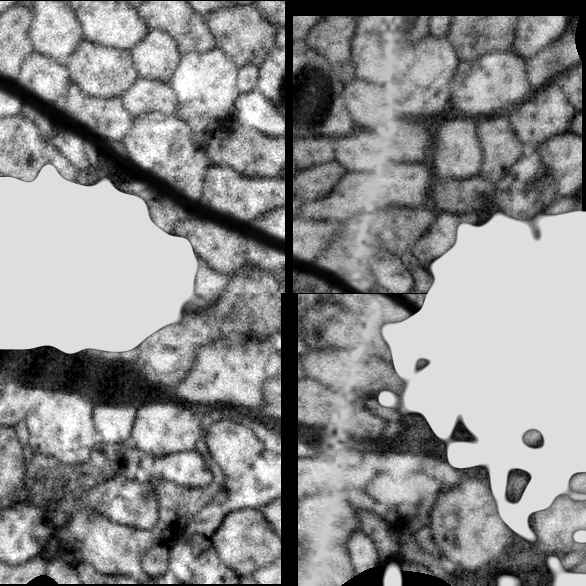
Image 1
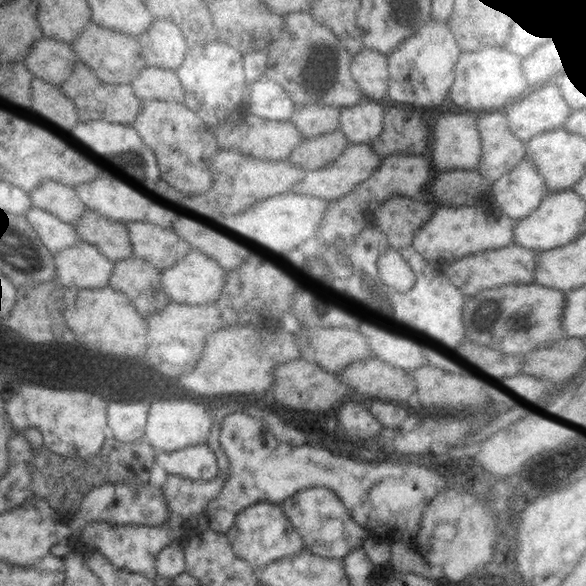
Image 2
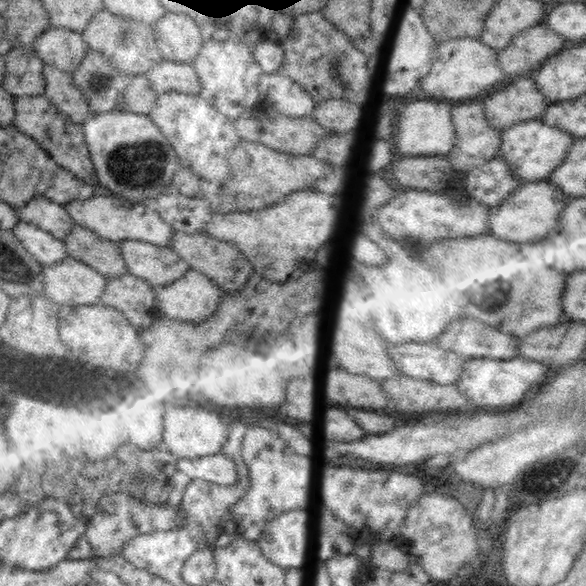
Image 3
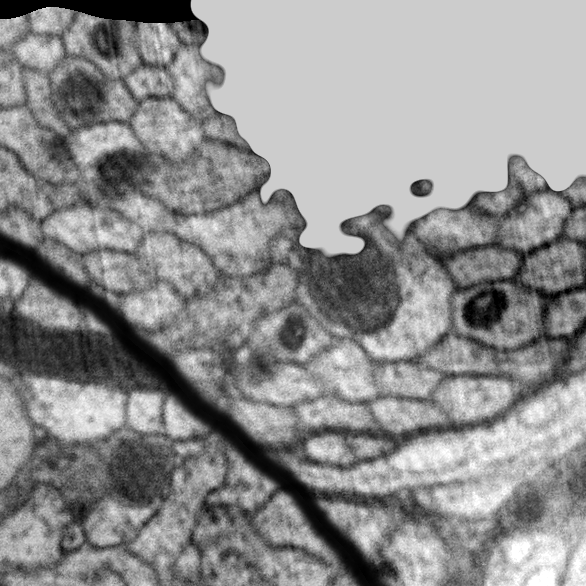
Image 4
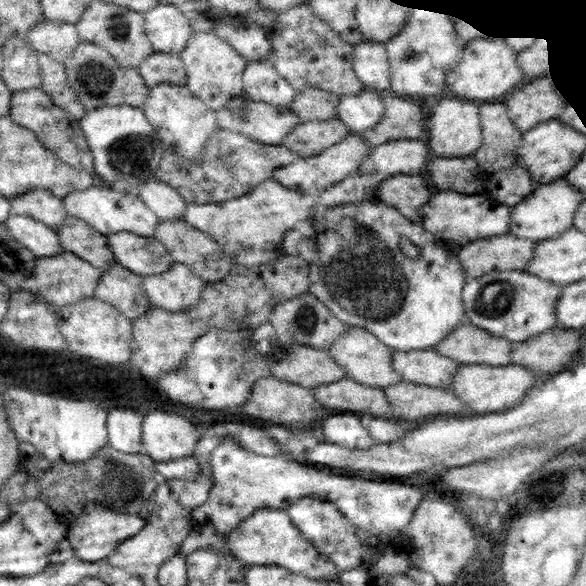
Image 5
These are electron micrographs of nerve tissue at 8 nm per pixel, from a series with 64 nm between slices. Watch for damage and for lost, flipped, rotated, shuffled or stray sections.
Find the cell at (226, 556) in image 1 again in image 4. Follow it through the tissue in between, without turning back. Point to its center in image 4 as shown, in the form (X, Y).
(290, 518)

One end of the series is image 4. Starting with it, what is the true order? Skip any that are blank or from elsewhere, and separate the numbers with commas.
4, 5, 3, 2, 1

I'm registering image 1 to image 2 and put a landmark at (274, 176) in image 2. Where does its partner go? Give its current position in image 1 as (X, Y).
(262, 190)

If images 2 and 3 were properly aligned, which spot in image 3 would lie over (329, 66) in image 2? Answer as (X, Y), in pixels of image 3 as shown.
(347, 67)

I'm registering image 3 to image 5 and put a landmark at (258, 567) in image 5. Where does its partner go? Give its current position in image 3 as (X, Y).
(293, 568)

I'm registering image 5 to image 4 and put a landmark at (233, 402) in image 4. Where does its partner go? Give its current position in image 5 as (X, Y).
(254, 379)

